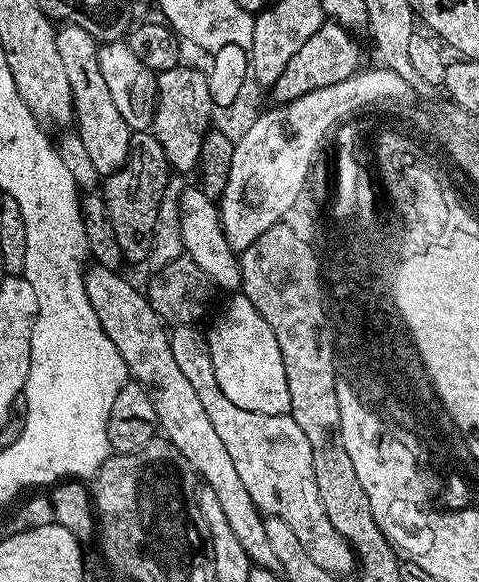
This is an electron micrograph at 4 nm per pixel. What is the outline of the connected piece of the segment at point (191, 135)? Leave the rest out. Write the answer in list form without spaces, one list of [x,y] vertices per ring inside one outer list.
[[[186,64],[174,66],[172,70],[162,71],[158,75],[159,99],[155,102],[155,120],[153,133],[156,140],[165,148],[167,163],[172,171],[180,175],[190,175],[198,167],[201,156],[201,144],[207,131],[212,129],[213,103],[209,96],[209,84],[202,69],[190,70]]]

